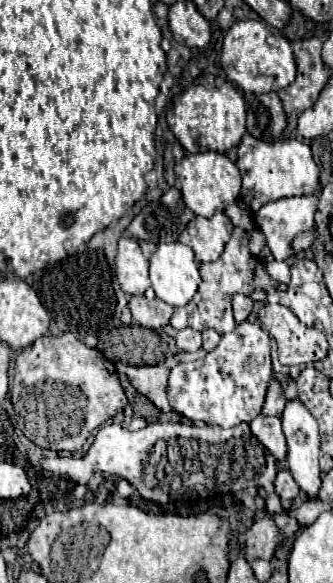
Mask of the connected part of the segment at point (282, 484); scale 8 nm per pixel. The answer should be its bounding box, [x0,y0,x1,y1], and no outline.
[275,468,299,502]

